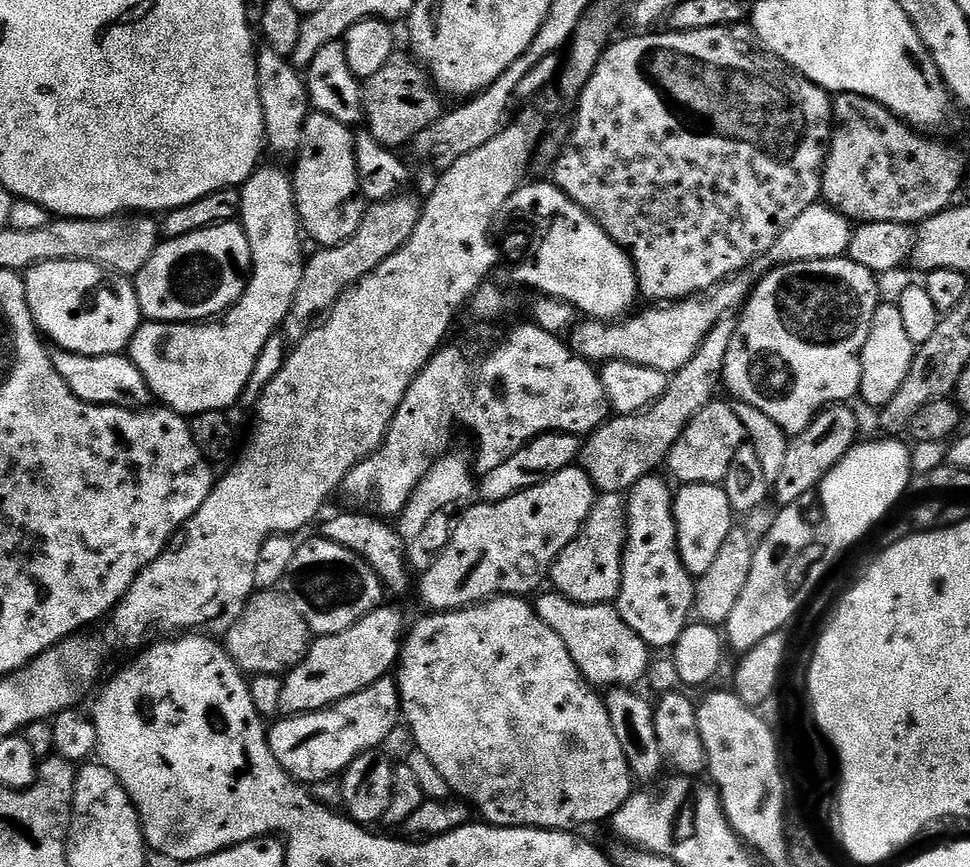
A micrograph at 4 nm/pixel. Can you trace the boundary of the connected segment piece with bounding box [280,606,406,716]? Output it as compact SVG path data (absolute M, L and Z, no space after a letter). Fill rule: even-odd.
M388 607L375 608L357 624L338 634L316 636L308 647L306 658L283 677L281 713L300 716L304 712L320 712L385 679L400 659L400 645L406 635L403 614Z

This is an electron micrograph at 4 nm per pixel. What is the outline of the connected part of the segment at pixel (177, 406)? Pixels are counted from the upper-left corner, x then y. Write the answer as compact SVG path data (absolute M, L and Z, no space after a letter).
M265 166L257 167L252 177L239 187L240 215L238 217L238 223L240 227L244 229L246 242L250 242L250 254L252 255L252 270L248 277L248 284L245 286L243 294L241 294L239 302L233 304L227 315L217 319L215 322L189 322L186 324L161 324L159 322L141 323L140 329L134 334L131 344L129 344L126 349L127 355L134 362L134 366L138 366L142 378L146 378L146 386L152 391L153 397L155 397L163 407L185 418L201 416L207 412L223 412L231 409L230 406L238 405L239 396L246 390L247 382L250 380L250 376L254 374L254 364L258 360L263 346L266 345L267 340L271 338L272 335L281 331L284 319L290 314L290 306L298 294L298 282L302 282L306 259L300 249L302 229L296 214L296 195L292 193L292 177L287 171L284 173L280 168L264 167Z

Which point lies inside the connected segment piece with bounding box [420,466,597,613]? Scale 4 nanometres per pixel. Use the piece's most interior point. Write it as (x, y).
(506, 549)

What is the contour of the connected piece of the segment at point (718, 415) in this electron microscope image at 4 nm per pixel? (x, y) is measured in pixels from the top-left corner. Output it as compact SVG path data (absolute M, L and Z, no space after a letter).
M717 398L712 401L712 403L707 404L696 417L689 422L686 426L686 430L682 430L682 434L678 438L678 442L674 442L674 446L670 450L670 454L668 455L666 461L666 468L669 468L670 471L673 472L674 475L680 479L679 483L681 485L686 484L720 484L726 478L726 470L730 470L730 462L734 460L734 454L738 454L738 450L740 448L745 447L746 437L744 434L744 427L742 426L742 422L738 422L738 414L734 414L734 410L732 409L732 404L726 402L723 404L723 399Z

